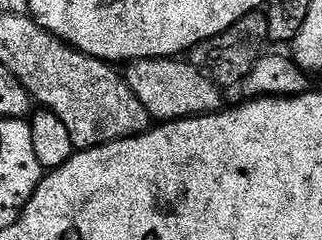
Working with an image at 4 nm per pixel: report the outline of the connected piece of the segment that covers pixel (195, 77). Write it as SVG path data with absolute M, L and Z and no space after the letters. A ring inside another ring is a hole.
M179 57L170 59L136 59L126 68L127 84L137 93L148 116L155 121L192 119L194 115L209 115L220 110L220 88L202 71ZM183 62L183 63L182 63Z

